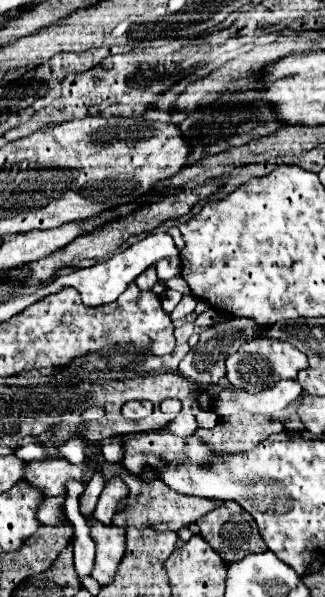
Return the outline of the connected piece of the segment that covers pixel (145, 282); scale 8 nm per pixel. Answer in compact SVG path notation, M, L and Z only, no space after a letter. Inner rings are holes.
M148 268L148 270L146 270L146 272L142 272L142 276L138 276L138 280L134 280L134 282L142 288L142 292L152 290L152 286L158 282L156 270L154 270L154 268Z

